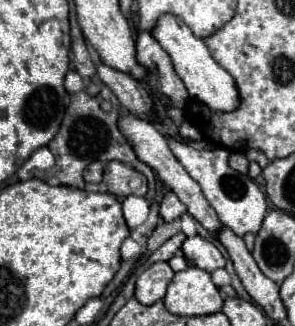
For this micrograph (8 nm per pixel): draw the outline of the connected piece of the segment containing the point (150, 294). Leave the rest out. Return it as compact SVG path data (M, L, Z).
M155 262L149 266L139 278L137 278L137 288L135 288L135 298L141 304L153 304L165 296L167 284L173 278L173 270L167 262Z

